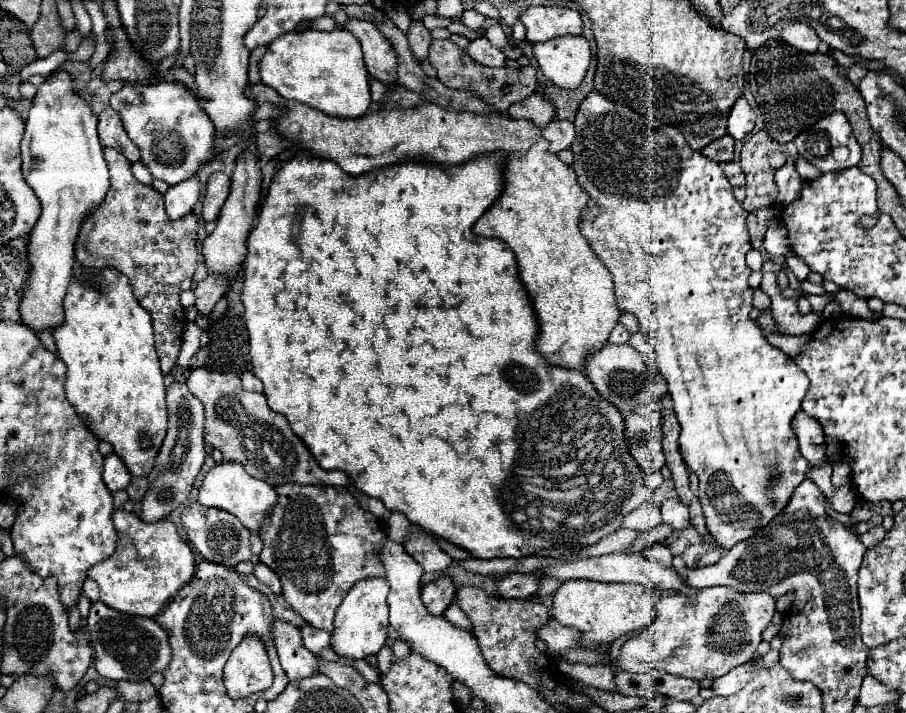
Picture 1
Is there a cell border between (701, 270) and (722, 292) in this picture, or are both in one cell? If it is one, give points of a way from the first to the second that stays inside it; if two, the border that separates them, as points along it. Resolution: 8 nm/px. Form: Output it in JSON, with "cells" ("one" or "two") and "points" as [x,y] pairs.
{"cells":"one","points":[[703,297],[718,296]]}

